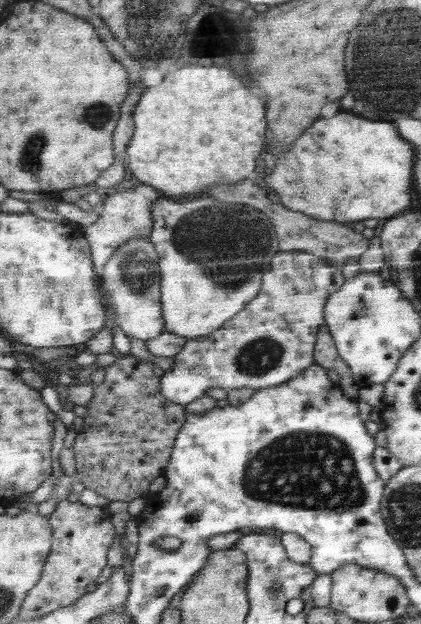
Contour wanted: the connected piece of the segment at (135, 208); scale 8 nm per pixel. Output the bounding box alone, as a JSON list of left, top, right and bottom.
[85,185,161,276]

